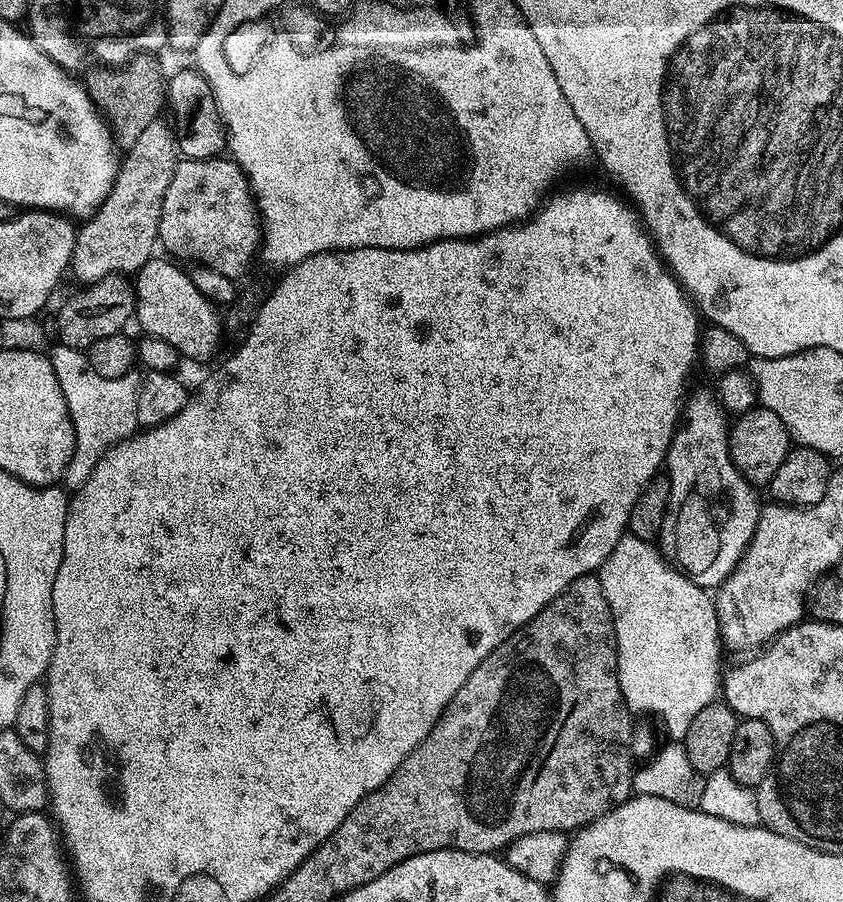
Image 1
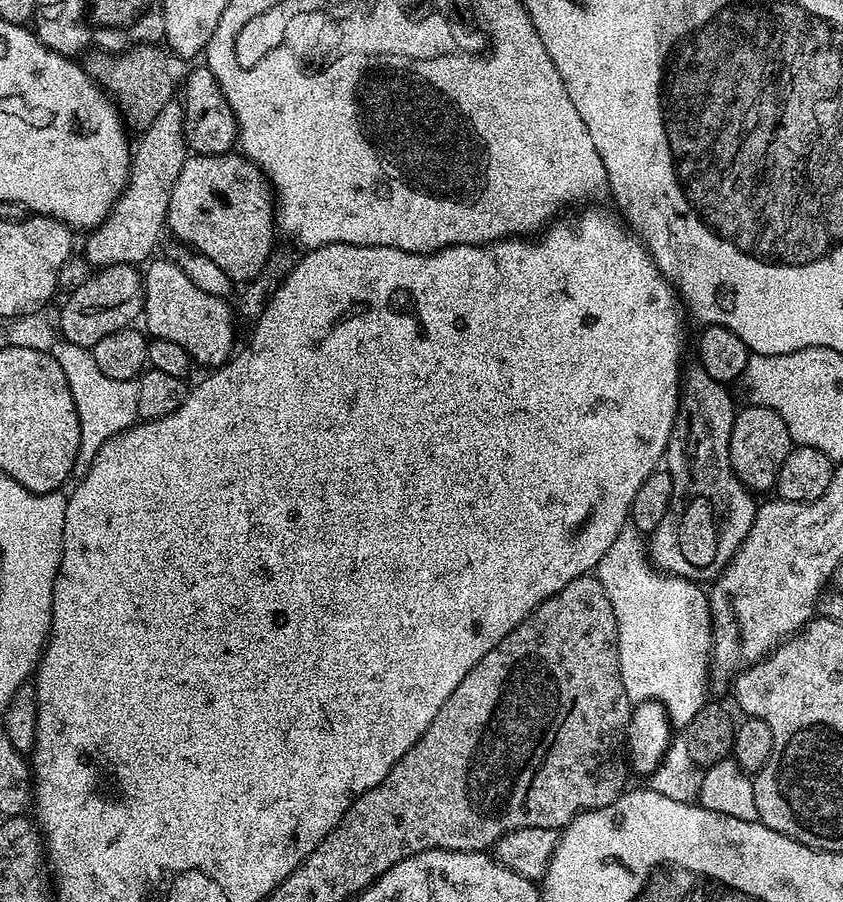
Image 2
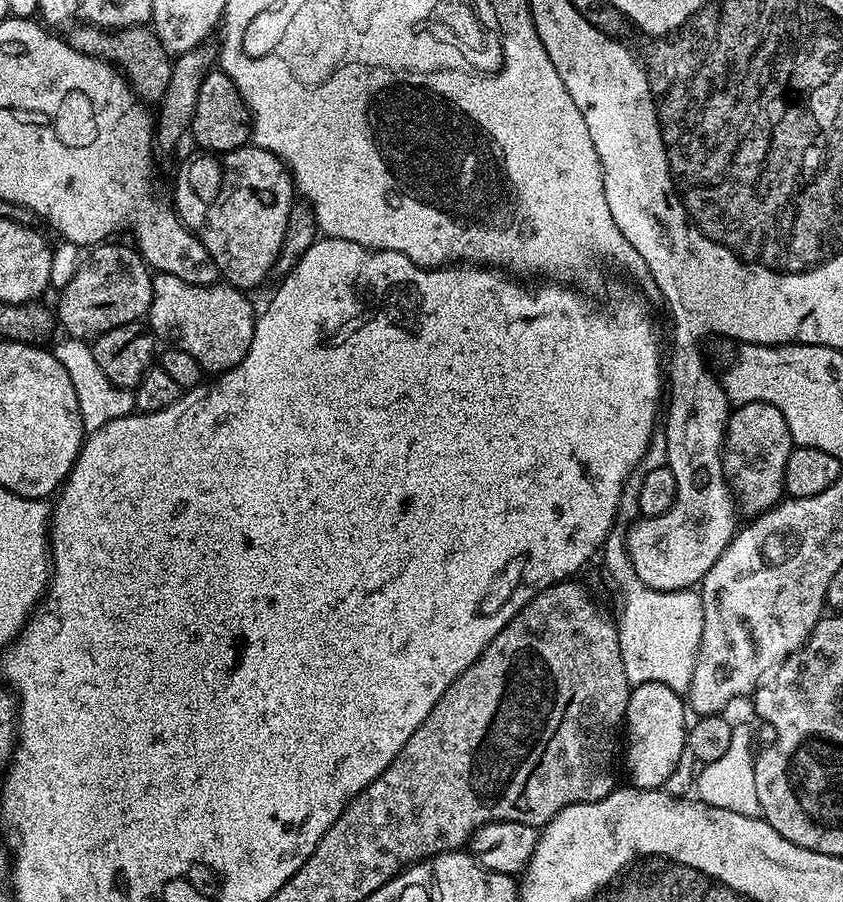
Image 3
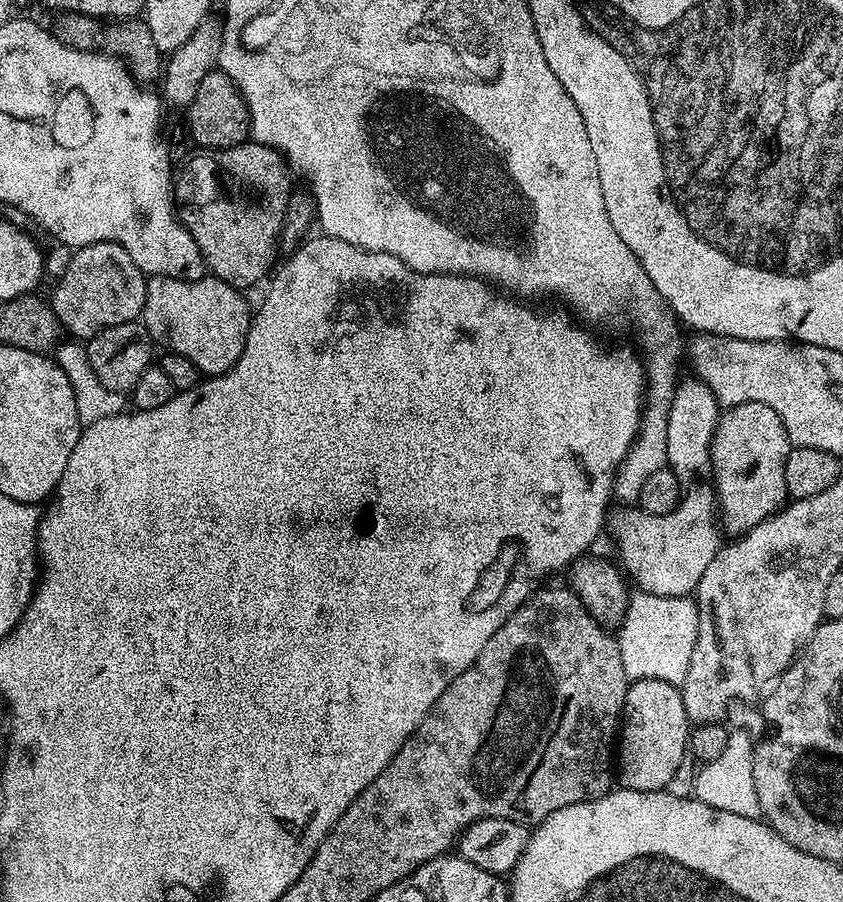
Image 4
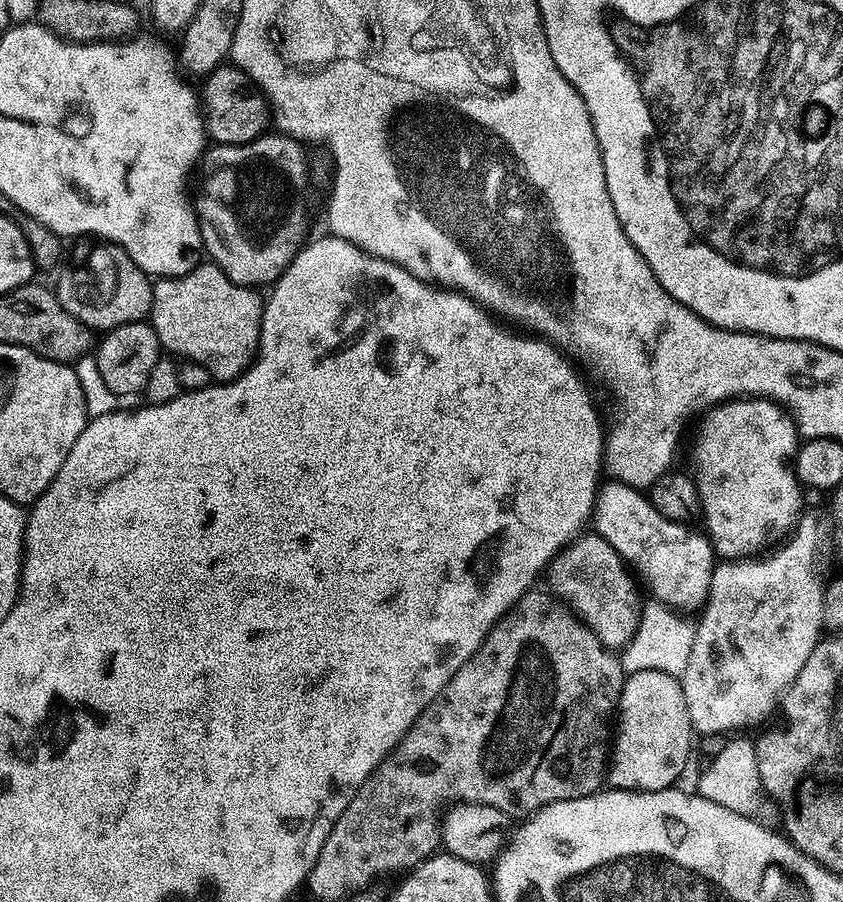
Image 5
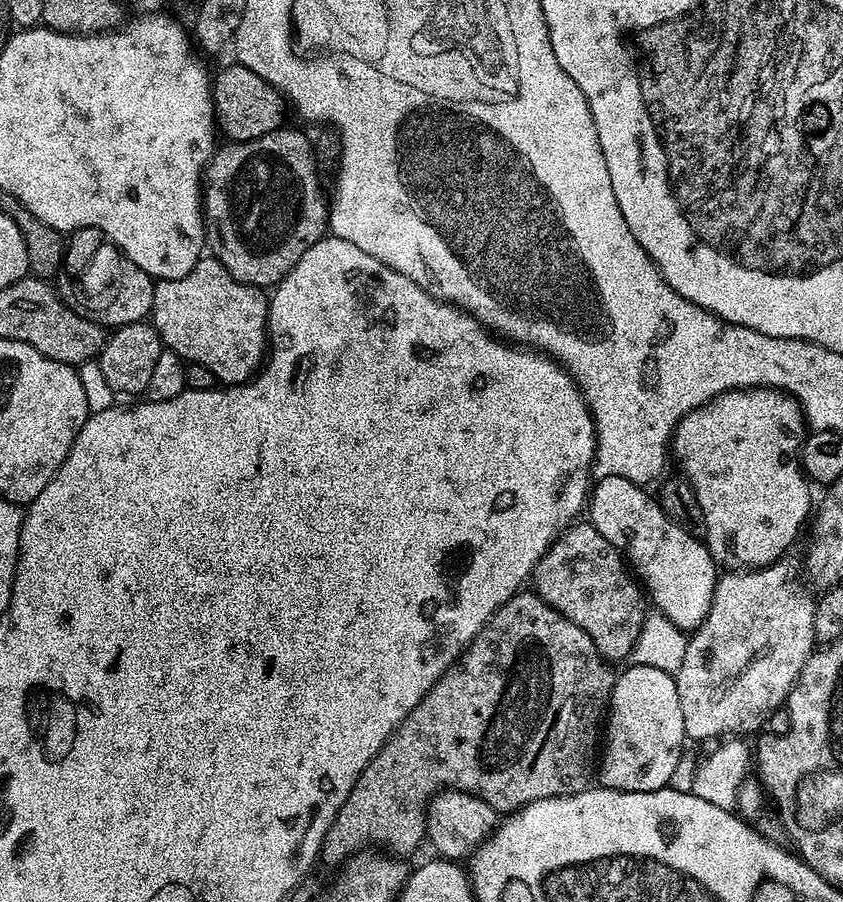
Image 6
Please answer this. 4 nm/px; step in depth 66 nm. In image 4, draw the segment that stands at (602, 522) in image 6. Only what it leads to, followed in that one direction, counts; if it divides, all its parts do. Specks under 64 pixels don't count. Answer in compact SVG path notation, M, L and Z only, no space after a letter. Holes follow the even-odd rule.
M708 482L692 484L689 488L687 485L680 504L670 514L655 516L641 512L636 506L620 507L624 508L611 513L610 532L612 528L616 548L620 551L619 563L627 579L633 585L636 583L639 591L659 596L688 596L695 593L702 574L706 574L706 566L710 566L718 550L718 501L713 485Z

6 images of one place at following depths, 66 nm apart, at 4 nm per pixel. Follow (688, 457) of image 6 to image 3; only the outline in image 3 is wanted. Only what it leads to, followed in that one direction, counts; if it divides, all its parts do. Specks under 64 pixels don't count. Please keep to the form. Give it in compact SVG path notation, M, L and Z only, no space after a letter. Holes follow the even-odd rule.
M750 402L739 405L729 415L722 447L724 479L734 497L736 508L743 515L745 512L745 517L755 518L761 512L767 512L774 502L785 495L786 462L793 447L786 418L778 406Z

